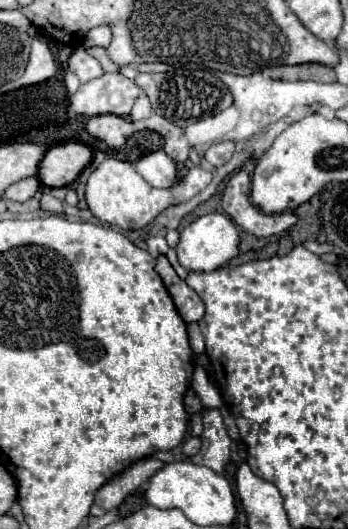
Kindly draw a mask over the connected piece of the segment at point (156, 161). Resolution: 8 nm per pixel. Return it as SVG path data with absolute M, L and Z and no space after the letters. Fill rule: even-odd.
M164 150L142 156L134 166L138 174L154 188L170 188L176 182L176 164L166 156Z

